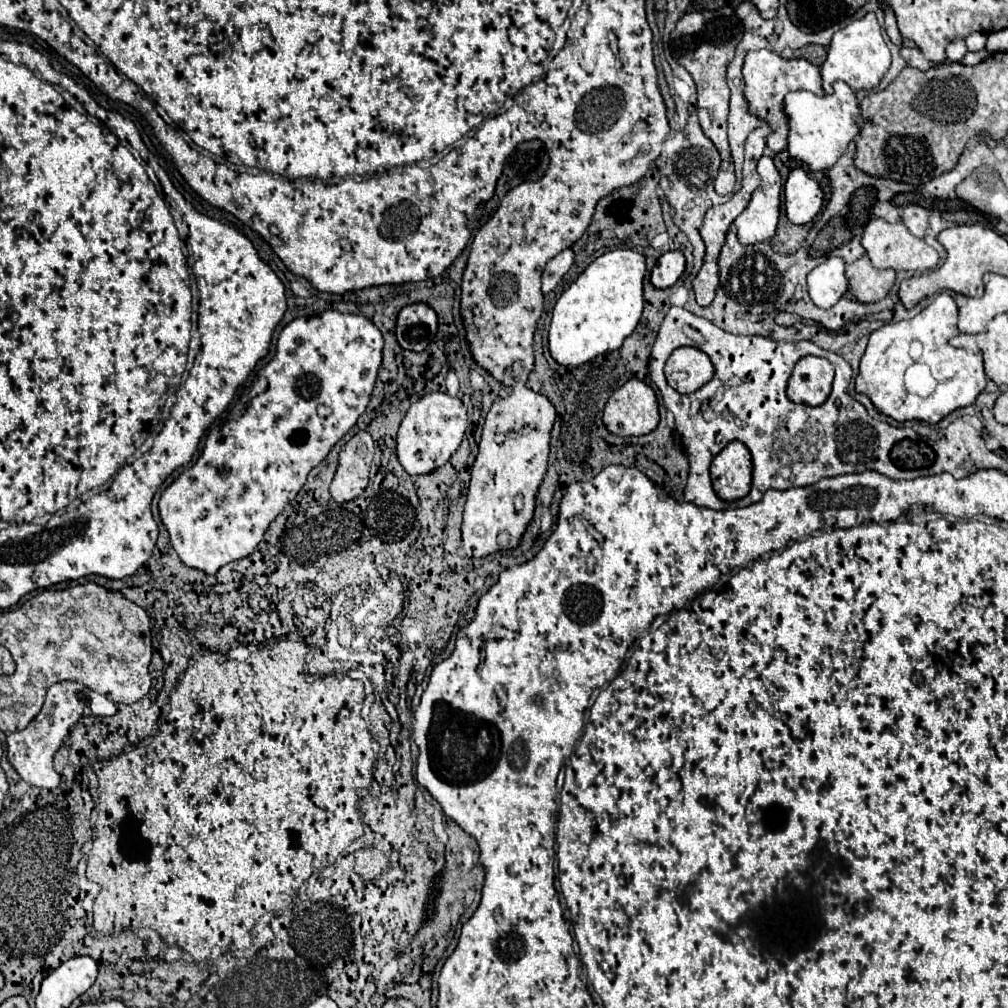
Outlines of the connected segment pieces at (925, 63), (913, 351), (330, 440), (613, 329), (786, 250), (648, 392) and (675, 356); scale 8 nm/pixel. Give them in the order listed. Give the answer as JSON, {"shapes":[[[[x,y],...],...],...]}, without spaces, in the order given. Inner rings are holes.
{"shapes":[[[[901,46],[901,56],[905,58],[905,62],[909,64],[909,66],[913,66],[913,68],[919,68],[919,70],[931,70],[931,68],[935,68],[937,64],[951,64],[951,60],[943,60],[943,62],[931,62],[931,60],[927,60],[923,54],[921,54],[921,50],[917,50],[917,48],[907,48],[907,46]]],[[[939,294],[925,310],[921,310],[911,320],[889,322],[871,332],[867,350],[861,358],[861,372],[855,380],[855,390],[865,394],[877,412],[883,412],[897,422],[923,420],[927,424],[937,424],[947,414],[957,408],[971,406],[975,398],[985,388],[985,372],[981,354],[965,352],[961,348],[949,346],[949,338],[959,334],[957,330],[957,304],[951,294]],[[915,362],[925,362],[931,366],[933,378],[937,378],[937,388],[931,396],[919,398],[909,396],[905,390],[905,370]]],[[[327,310],[323,314],[317,314],[317,316],[305,316],[305,318],[295,318],[291,324],[287,324],[281,334],[279,334],[279,340],[277,340],[277,354],[275,358],[261,370],[263,376],[269,380],[269,390],[265,394],[259,394],[257,398],[253,398],[249,402],[249,406],[245,408],[243,416],[237,418],[237,420],[231,420],[231,422],[225,422],[223,426],[215,426],[207,438],[205,438],[205,448],[199,456],[199,460],[195,462],[195,466],[191,468],[185,468],[181,472],[181,476],[161,494],[161,500],[159,500],[159,514],[161,514],[161,522],[163,526],[167,528],[169,532],[169,540],[171,540],[171,546],[173,550],[177,552],[177,556],[181,558],[181,562],[189,568],[195,568],[195,570],[201,570],[205,574],[217,574],[219,568],[223,568],[225,564],[229,562],[235,562],[235,560],[241,560],[245,556],[249,556],[257,546],[259,542],[263,540],[263,534],[267,532],[269,524],[281,514],[281,510],[299,494],[299,490],[303,488],[305,480],[307,480],[307,474],[331,452],[331,448],[355,426],[357,418],[365,412],[367,404],[369,404],[369,398],[371,398],[371,392],[373,392],[373,386],[375,386],[375,380],[377,380],[377,372],[379,372],[379,366],[381,366],[381,350],[383,350],[383,334],[381,330],[371,322],[367,320],[365,316],[361,314],[341,314],[341,312],[335,312],[335,310]]],[[[627,248],[605,252],[593,260],[569,290],[561,294],[553,308],[549,326],[549,352],[553,360],[561,366],[581,366],[599,354],[621,348],[643,312],[645,272],[645,256]]],[[[781,216],[779,226],[777,226],[777,234],[771,240],[773,250],[779,254],[793,254],[805,242],[809,230],[811,230],[811,224],[795,226],[793,222],[789,222],[787,216]]],[[[631,378],[615,390],[605,406],[603,422],[615,436],[643,436],[657,428],[659,406],[649,384]]],[[[691,346],[677,348],[665,364],[665,376],[669,386],[673,386],[681,394],[691,394],[699,390],[713,378],[713,374],[715,368],[711,364],[711,358],[699,348]]]]}

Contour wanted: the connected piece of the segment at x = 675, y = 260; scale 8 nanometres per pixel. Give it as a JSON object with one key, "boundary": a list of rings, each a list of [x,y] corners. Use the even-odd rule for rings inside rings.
{"boundary":[[[679,250],[665,252],[651,270],[651,282],[657,288],[669,288],[681,278],[683,270],[685,270],[683,252],[679,252]]]}

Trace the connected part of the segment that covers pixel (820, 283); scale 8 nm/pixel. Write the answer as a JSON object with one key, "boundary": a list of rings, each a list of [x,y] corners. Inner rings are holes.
{"boundary":[[[827,258],[823,264],[813,268],[807,276],[809,296],[819,308],[831,308],[847,292],[845,260]]]}

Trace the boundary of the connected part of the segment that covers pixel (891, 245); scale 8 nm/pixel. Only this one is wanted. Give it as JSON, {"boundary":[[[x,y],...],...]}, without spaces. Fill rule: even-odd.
{"boundary":[[[871,218],[869,224],[863,230],[863,240],[861,240],[867,256],[871,258],[875,268],[893,268],[893,270],[931,270],[939,262],[939,254],[935,248],[931,248],[927,242],[921,238],[913,236],[903,222],[889,224],[883,218]]]}

